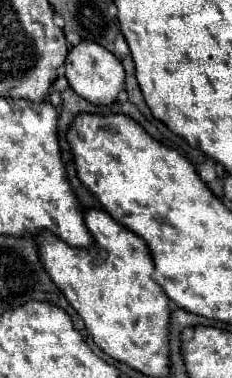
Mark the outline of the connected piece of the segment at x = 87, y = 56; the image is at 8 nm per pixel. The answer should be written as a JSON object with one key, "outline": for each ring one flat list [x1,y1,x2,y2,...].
{"outline":[[85,40,85,42,77,44,69,52,69,56,65,60,65,76,71,84,71,88,81,98,89,100,95,106,111,106,125,86,125,70,123,70,121,60,117,60,115,54,111,54,109,50,101,48,99,44,91,42,91,40]]}

